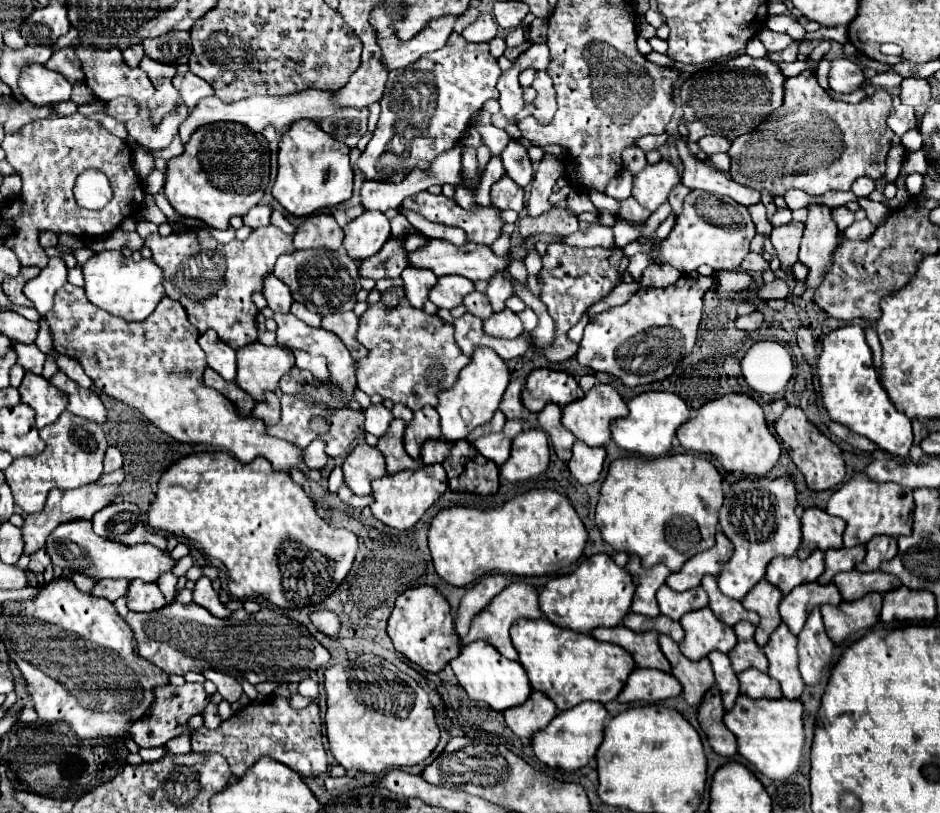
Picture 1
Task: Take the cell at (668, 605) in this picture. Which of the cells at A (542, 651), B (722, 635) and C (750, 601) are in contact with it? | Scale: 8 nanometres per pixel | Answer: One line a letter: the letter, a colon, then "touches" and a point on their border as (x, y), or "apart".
A: apart
B: touches (692, 611)
C: apart

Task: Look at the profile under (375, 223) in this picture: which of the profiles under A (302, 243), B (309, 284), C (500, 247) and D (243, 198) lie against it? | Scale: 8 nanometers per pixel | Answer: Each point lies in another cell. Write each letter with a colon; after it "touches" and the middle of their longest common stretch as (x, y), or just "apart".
A: touches (343, 238)
B: touches (350, 256)
C: apart
D: apart

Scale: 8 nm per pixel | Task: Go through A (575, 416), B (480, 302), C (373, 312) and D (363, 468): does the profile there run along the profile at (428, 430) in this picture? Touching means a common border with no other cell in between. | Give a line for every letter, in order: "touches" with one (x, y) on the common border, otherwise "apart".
A: apart
B: apart
C: touches (423, 407)
D: apart

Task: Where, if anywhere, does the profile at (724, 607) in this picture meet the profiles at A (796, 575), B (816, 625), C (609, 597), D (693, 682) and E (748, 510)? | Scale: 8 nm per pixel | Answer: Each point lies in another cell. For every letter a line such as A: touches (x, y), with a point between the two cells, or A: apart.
A: apart
B: apart
C: apart
D: apart
E: touches (723, 593)

